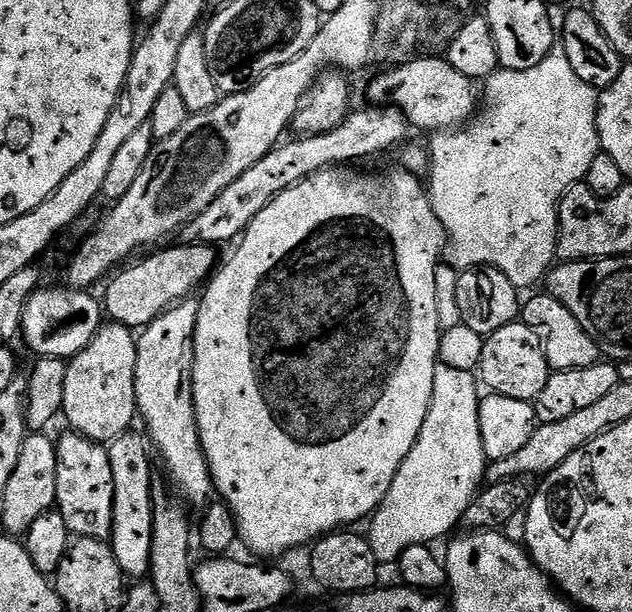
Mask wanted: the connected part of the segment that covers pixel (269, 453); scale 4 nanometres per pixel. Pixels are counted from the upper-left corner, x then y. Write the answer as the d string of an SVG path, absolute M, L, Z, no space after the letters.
M333 167L323 169L313 177L308 177L302 183L282 191L282 195L275 197L270 204L256 216L254 223L250 223L243 237L239 238L235 246L236 254L228 262L221 264L213 272L206 288L203 290L204 298L199 298L198 323L194 335L194 375L192 376L192 390L194 391L194 411L196 412L196 426L200 432L200 442L204 448L204 454L208 460L208 466L212 472L212 484L219 500L230 507L230 511L236 520L236 532L242 545L253 549L257 558L280 557L287 549L296 549L299 545L311 546L321 537L352 527L355 521L363 522L371 518L372 514L380 508L382 499L390 491L394 483L394 475L398 475L398 467L402 467L402 459L410 455L410 447L418 439L418 431L422 431L422 423L426 419L426 411L430 407L430 395L434 391L434 371L440 360L439 347L442 330L438 321L438 305L435 303L435 271L442 261L442 250L446 245L446 234L438 215L434 215L432 201L428 198L428 191L419 176L407 171L400 173L355 173L352 167Z

